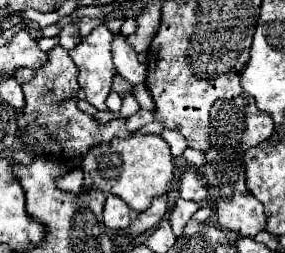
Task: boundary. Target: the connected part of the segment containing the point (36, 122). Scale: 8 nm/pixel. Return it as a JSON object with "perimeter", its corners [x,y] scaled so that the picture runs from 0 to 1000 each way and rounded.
{"perimeter":[[[200,178],[172,202],[172,241],[130,273],[130,296],[116,304],[116,320],[81,336],[95,415],[81,447],[60,462],[67,542],[81,549],[81,565],[95,573],[137,565],[123,581],[144,589],[165,621],[228,636],[235,621],[305,605],[312,581],[326,581],[333,565],[389,557],[396,542],[418,542],[418,549],[453,542],[453,518],[439,510],[439,470],[396,470],[382,486],[354,486],[312,462],[305,447],[277,439],[270,383],[263,383],[270,360],[277,360],[270,265],[249,241],[242,209]]]}

